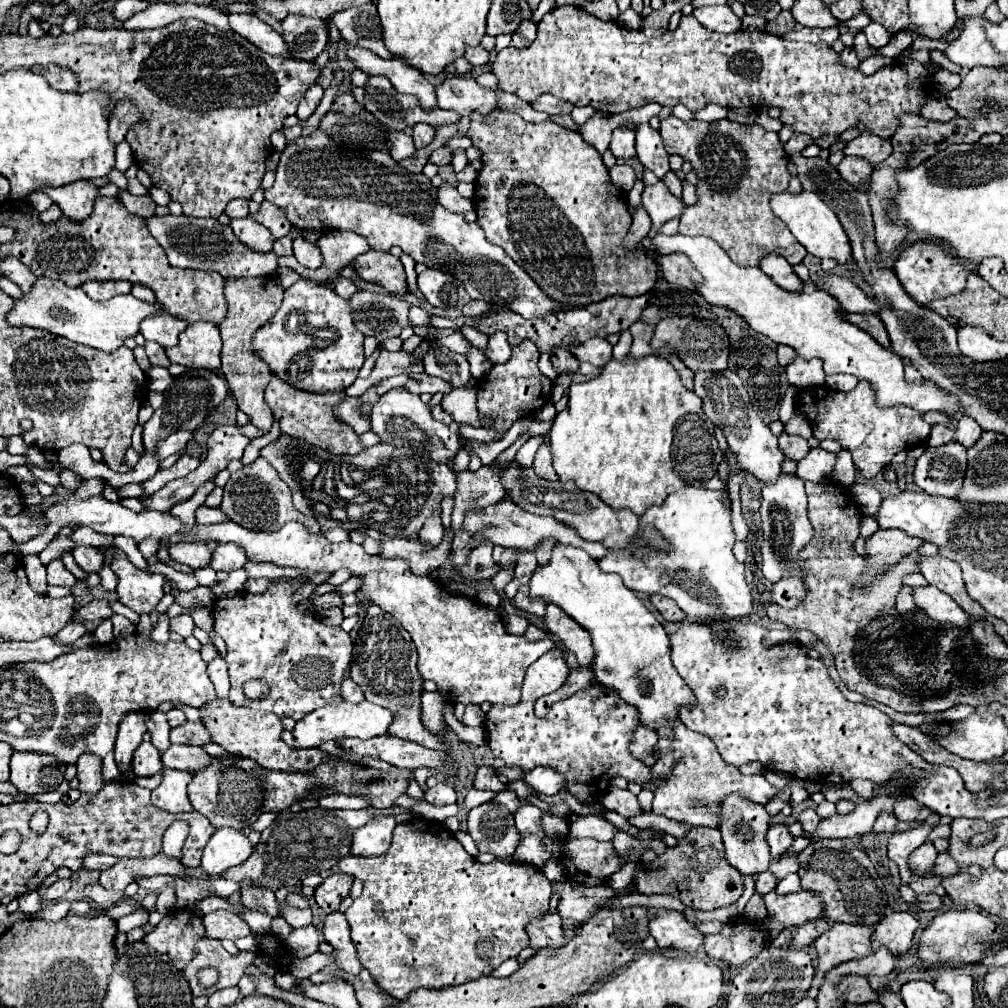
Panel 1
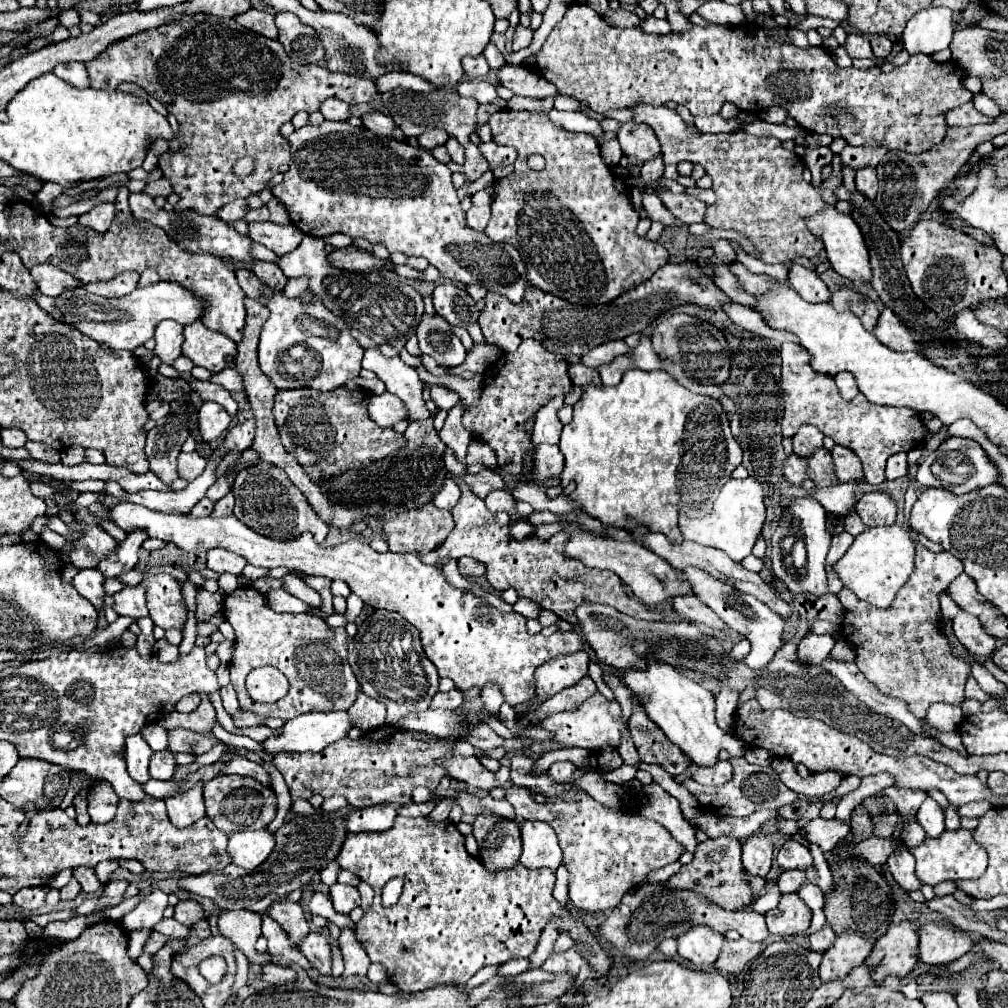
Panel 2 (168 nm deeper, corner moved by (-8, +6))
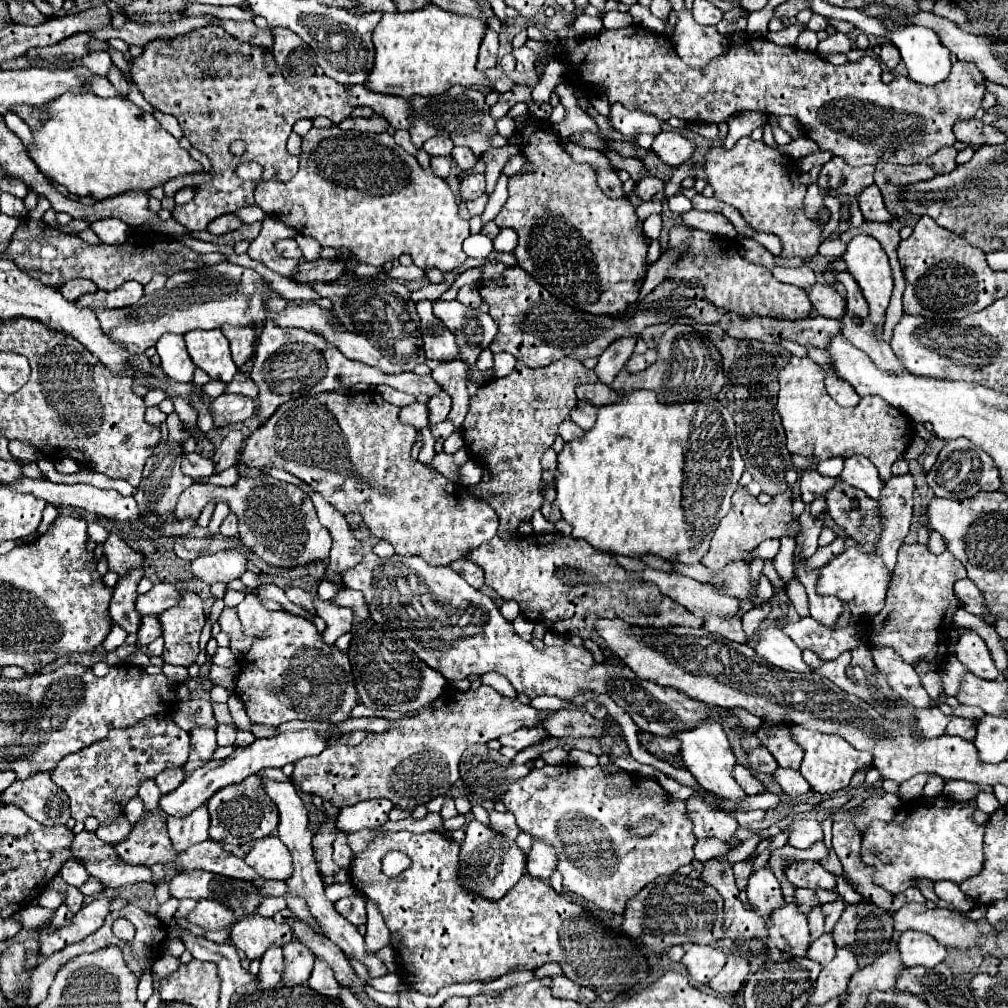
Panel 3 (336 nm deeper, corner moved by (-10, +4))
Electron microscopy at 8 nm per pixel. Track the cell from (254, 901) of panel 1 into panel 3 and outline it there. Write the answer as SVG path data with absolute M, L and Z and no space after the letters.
M297 938L291 944L283 946L283 980L279 982L281 986L301 986L309 980L315 956L309 952L305 944L301 944Z

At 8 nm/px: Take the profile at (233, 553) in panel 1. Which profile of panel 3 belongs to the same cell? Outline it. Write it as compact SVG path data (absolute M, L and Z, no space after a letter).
M223 550L211 556L201 556L191 562L193 574L203 580L205 584L215 582L231 582L235 578L241 578L245 572L247 558L241 552L235 550Z

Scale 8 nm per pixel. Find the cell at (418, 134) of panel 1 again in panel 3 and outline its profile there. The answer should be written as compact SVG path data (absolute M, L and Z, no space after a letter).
M433 136L423 144L423 150L429 156L451 156L453 150L453 142L447 136Z

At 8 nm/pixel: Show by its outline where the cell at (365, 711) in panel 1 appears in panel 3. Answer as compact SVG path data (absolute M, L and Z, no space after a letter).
M301 730L301 732L283 732L283 734L277 734L273 738L261 738L261 740L255 740L251 746L245 746L245 748L235 748L235 752L225 758L225 760L211 760L207 762L205 766L201 766L197 772L191 772L187 774L185 782L173 790L171 794L163 794L161 796L161 802L159 802L159 808L163 808L169 816L175 816L175 818L183 818L183 816L189 816L195 808L207 804L207 800L219 790L219 788L225 788L225 786L231 786L231 784L239 784L243 782L247 776L251 774L257 774L265 768L283 768L285 764L295 764L297 760L301 758L307 758L307 756L317 756L321 754L321 750L327 746L327 740L317 736L315 730Z

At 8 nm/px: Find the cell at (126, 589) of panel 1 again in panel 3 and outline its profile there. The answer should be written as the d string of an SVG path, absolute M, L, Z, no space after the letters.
M181 594L181 602L161 614L165 638L165 650L161 658L167 664L189 668L199 654L199 636L205 624L205 614L203 602L197 594Z

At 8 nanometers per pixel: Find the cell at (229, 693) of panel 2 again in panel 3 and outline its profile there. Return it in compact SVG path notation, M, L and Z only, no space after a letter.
M219 724L217 728L217 744L219 746L233 746L235 744L235 730L227 724Z

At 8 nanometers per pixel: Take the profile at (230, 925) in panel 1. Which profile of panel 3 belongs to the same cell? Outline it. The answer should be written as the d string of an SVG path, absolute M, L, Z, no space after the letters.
M259 914L247 916L231 926L231 942L243 950L249 960L261 960L263 952L271 948L271 944L283 946L291 940L293 932L289 924L277 924Z

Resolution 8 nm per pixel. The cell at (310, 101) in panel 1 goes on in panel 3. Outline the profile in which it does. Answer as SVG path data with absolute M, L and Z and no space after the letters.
M377 114L371 118L347 118L339 124L343 130L359 130L359 132L387 132L389 122Z

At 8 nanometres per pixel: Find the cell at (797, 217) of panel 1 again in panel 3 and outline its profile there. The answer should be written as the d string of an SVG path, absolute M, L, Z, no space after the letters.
M863 234L855 236L849 242L849 246L843 254L843 260L847 262L847 272L857 280L857 284L861 286L861 290L867 298L871 322L875 326L883 326L885 324L885 312L887 312L887 306L889 306L889 300L891 300L891 294L893 294L893 274L891 274L889 258L883 252L881 244L871 236L863 236Z

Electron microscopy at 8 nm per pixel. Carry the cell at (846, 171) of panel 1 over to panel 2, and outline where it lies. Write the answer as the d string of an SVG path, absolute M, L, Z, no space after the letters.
M861 168L857 170L855 174L855 184L857 184L857 190L861 194L865 194L867 198L875 198L877 194L877 174L875 174L875 168Z

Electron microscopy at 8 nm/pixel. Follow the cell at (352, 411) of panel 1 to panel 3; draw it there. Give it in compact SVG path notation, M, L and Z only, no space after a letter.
M413 402L409 406L405 406L401 410L401 422L403 424L411 424L415 428L425 428L429 426L429 412L427 412L427 404L419 404L419 402Z

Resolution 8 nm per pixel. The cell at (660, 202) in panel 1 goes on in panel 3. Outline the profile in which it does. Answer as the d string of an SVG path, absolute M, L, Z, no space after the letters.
M691 210L687 214L683 214L683 222L689 228L697 228L709 234L715 234L719 238L737 238L737 230L735 226L723 216L723 214L715 214L715 212L699 212L699 210Z

